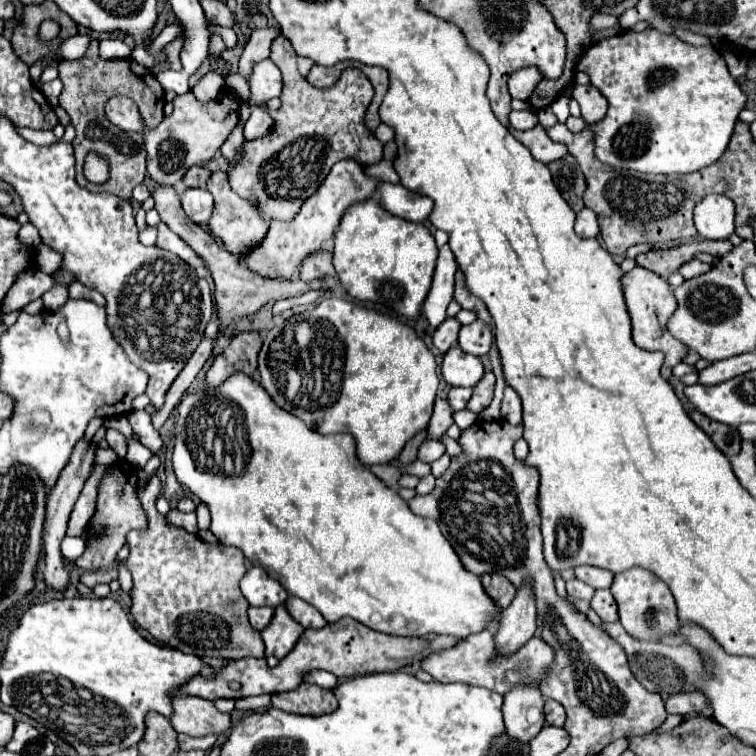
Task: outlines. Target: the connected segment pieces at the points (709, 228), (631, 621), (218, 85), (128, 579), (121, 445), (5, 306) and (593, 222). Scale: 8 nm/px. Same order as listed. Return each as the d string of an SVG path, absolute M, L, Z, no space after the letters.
M709 194L695 206L695 228L703 238L725 240L735 232L735 204L723 194Z
M635 566L625 572L619 572L613 580L611 594L615 596L615 602L619 606L619 620L623 628L635 638L659 642L659 640L665 640L665 634L673 634L673 630L677 630L679 618L675 610L675 600L667 584L655 574L649 574L649 570Z
M207 72L195 86L193 86L193 94L201 100L201 102L207 102L207 100L213 100L219 90L225 86L225 80L221 74L217 72Z
M124 562L120 563L118 566L119 577L118 581L120 583L121 589L130 595L131 590L133 588L133 581L130 572L127 570Z
M107 430L105 434L105 440L109 444L109 448L119 456L119 458L125 458L127 454L127 442L125 442L125 436L117 430Z
M27 270L17 282L11 286L1 304L3 312L15 312L27 306L31 300L41 298L45 290L53 286L53 278L41 270Z
M583 208L575 218L575 232L583 238L595 238L599 234L599 222L593 210Z

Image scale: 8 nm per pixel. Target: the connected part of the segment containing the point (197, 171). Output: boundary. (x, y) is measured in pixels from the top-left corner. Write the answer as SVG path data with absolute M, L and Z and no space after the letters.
M193 166L191 170L187 170L187 174L183 176L183 184L187 188L203 188L207 178L209 178L209 170L203 168L203 166Z

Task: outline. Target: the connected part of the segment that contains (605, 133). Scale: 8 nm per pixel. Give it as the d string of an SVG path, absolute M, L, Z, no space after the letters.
M655 28L643 32L625 30L613 38L591 44L579 56L575 70L585 72L591 78L591 84L609 102L607 116L591 126L595 132L595 156L619 170L689 174L717 162L725 152L737 116L747 102L747 94L729 74L725 60L713 46L691 46Z

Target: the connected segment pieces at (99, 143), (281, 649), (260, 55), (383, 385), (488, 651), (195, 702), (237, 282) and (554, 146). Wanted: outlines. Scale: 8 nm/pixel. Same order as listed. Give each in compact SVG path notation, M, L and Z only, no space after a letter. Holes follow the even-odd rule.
M93 40L89 44L87 54L81 60L63 60L59 62L59 78L63 80L63 92L59 96L59 106L71 116L71 124L75 128L75 140L71 142L75 148L77 158L77 184L93 190L93 192L109 192L117 194L121 198L131 198L131 190L143 182L145 178L145 144L139 134L125 134L123 130L117 130L111 122L107 122L103 106L109 98L123 94L133 98L137 102L141 116L145 120L145 126L153 128L163 120L163 106L165 106L165 94L161 84L157 82L155 74L133 62L133 58L113 58L105 60L99 56L99 42ZM89 152L97 152L99 156L107 158L109 162L109 178L103 184L91 184L83 176L83 164L85 156Z
M279 604L275 608L273 620L269 622L269 626L261 632L263 642L265 642L265 652L267 656L277 656L283 658L299 640L299 636L303 634L303 626L299 622L293 620L293 616L287 612L285 604Z
M267 26L267 28L257 28L251 32L247 44L245 44L245 50L241 54L241 60L239 60L239 74L243 74L245 78L249 78L249 70L261 62L263 58L269 58L269 48L271 48L271 42L281 34L279 28L273 28L273 26Z
M323 298L311 312L311 318L313 322L327 320L333 324L337 338L341 338L345 346L345 370L341 370L341 390L337 390L337 402L333 402L333 406L325 406L325 410L305 410L305 406L293 406L293 402L277 390L277 366L265 360L259 362L261 386L269 392L277 406L301 418L309 428L321 434L353 434L361 464L373 466L391 462L399 456L409 438L429 426L439 386L435 356L411 326L351 300Z
M485 630L481 634L473 634L459 640L451 648L427 654L421 660L421 668L429 672L437 682L463 682L469 686L483 686L487 690L505 694L517 682L537 684L543 678L543 668L547 668L549 662L553 662L553 652L549 650L549 646L545 646L545 642L541 642L539 636L531 638L517 654L511 654L509 658L501 658L501 656L495 658L493 634Z
M175 696L171 726L175 732L189 736L221 734L231 726L229 714L223 714L215 708L213 702L199 696Z
M157 184L155 186L155 192L153 192L153 198L155 198L155 210L159 212L161 220L179 236L183 238L205 262L205 266L211 270L213 274L213 280L215 280L215 302L217 302L217 310L219 310L219 332L223 334L225 326L231 324L233 320L239 320L243 316L249 316L249 314L255 314L265 302L269 300L279 300L279 298L293 298L293 296L301 296L309 290L331 290L337 280L335 278L321 278L321 280L313 280L309 284L305 284L303 280L269 280L269 278L261 278L259 274L253 274L247 266L241 266L237 258L233 258L233 254L229 254L225 248L219 248L213 240L213 236L209 232L205 232L201 226L197 226L195 222L189 222L189 218L185 218L185 212L181 210L181 204L179 204L179 196L175 192L173 186L163 186L163 184Z
M541 126L533 128L533 130L525 130L525 132L513 130L513 136L519 142L523 142L523 146L529 148L529 152L533 154L535 160L539 160L543 164L559 160L559 158L563 158L567 154L565 146L561 146L557 142L551 142L551 138L547 136L547 132Z

